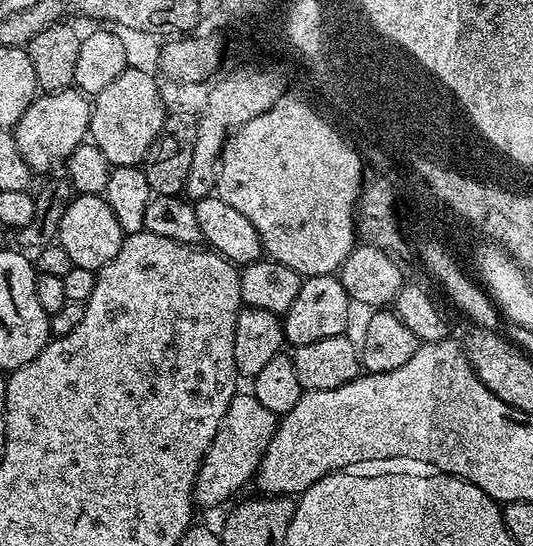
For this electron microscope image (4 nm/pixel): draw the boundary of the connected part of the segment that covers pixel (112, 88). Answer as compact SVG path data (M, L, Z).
M127 67L120 74L120 78L116 78L109 86L104 86L104 90L100 90L97 96L93 97L88 136L98 147L100 154L104 154L104 158L108 158L108 162L113 167L141 165L146 159L152 142L162 132L162 124L167 118L168 108L164 103L163 89L158 88L157 82L152 77L154 76L147 70Z

